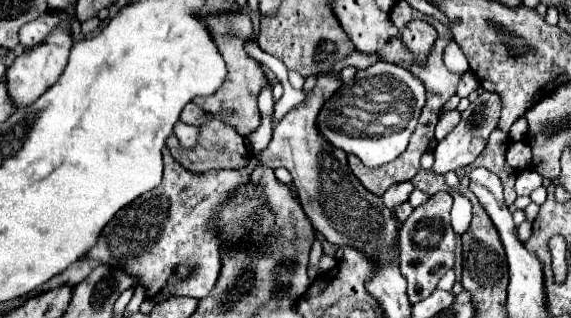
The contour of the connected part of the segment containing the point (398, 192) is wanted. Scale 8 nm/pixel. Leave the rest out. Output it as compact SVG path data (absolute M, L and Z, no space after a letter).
M408 181L408 183L398 183L398 185L392 185L384 195L382 195L382 201L384 205L388 205L390 211L394 211L394 207L402 205L404 201L408 201L408 195L412 193L414 185Z

